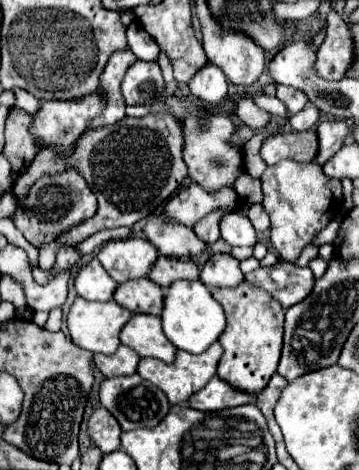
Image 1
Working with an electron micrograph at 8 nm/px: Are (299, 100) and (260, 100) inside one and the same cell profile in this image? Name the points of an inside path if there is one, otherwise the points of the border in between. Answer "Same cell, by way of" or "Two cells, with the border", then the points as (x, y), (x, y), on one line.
Two cells, with the border (276, 96), (288, 109), (285, 117)

